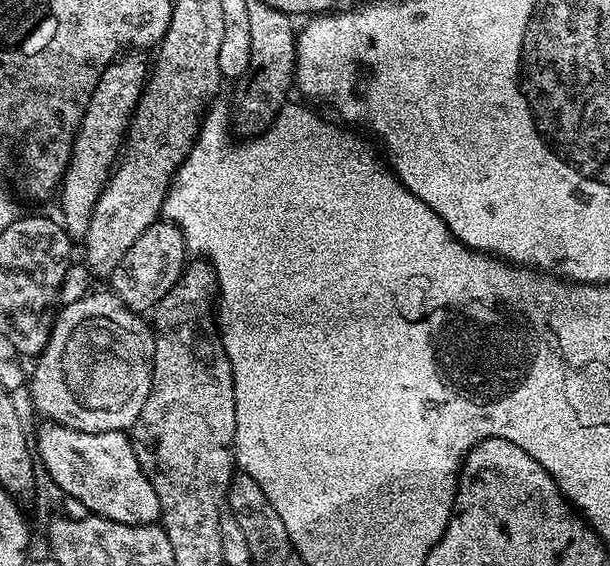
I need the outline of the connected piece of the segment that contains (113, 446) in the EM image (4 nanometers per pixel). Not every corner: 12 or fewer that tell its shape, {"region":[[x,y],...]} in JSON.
{"region":[[54,424],[37,447],[67,495],[92,515],[130,526],[159,522],[124,431]]}

